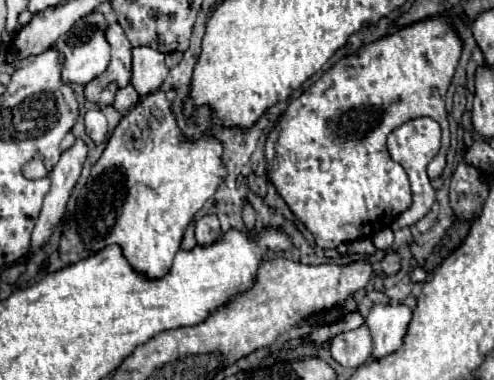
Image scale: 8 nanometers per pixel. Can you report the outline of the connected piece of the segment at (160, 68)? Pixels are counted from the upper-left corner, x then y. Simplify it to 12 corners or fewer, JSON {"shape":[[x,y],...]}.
{"shape":[[133,48],[131,84],[141,96],[159,90],[169,74],[165,54]]}

